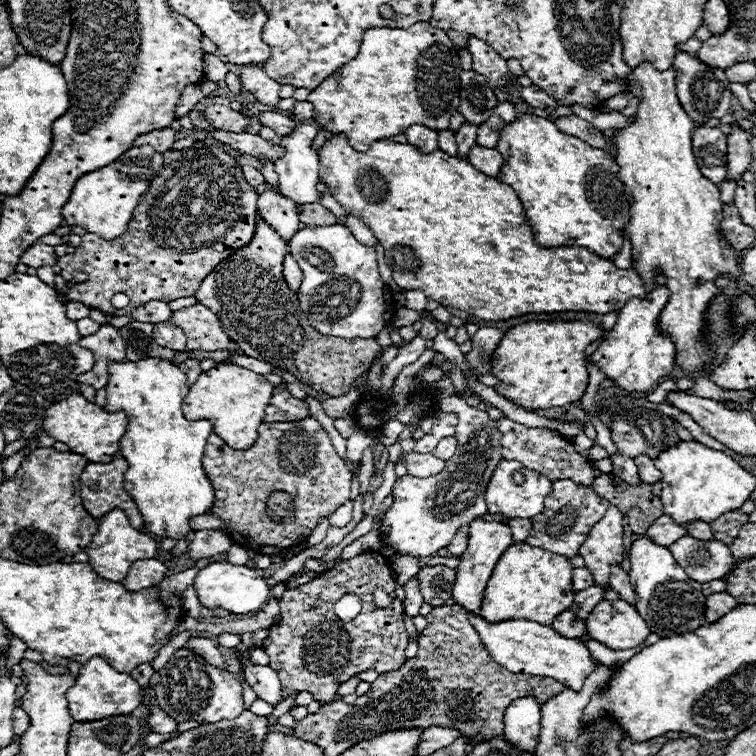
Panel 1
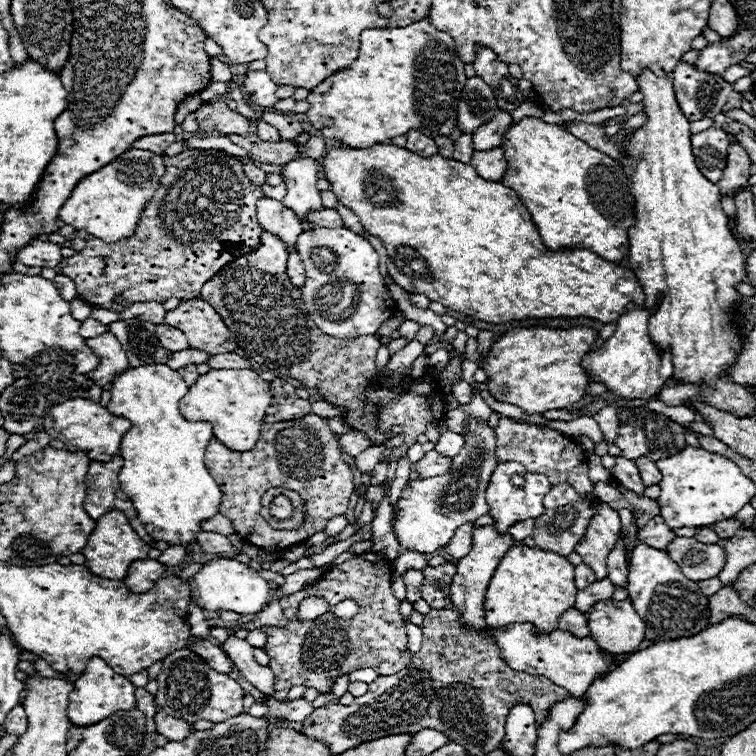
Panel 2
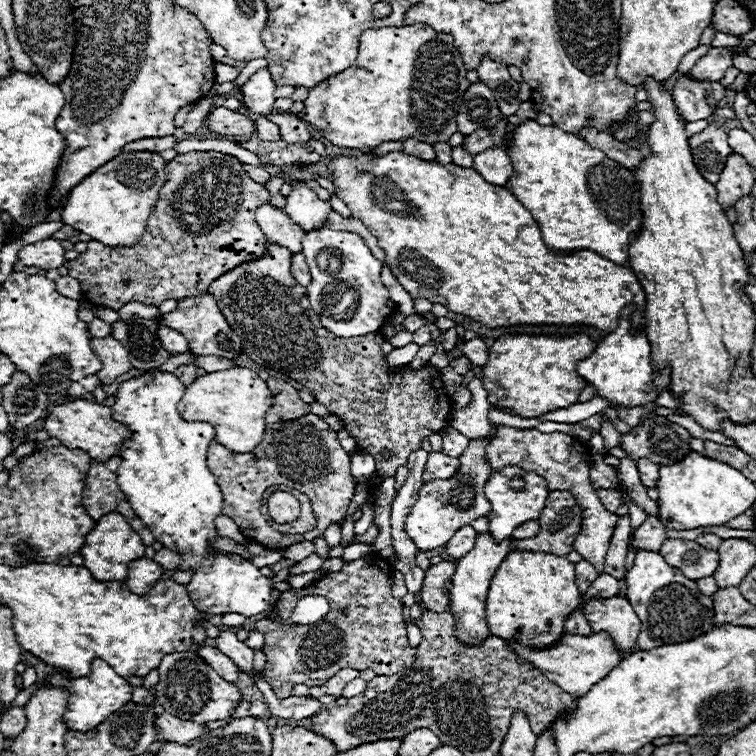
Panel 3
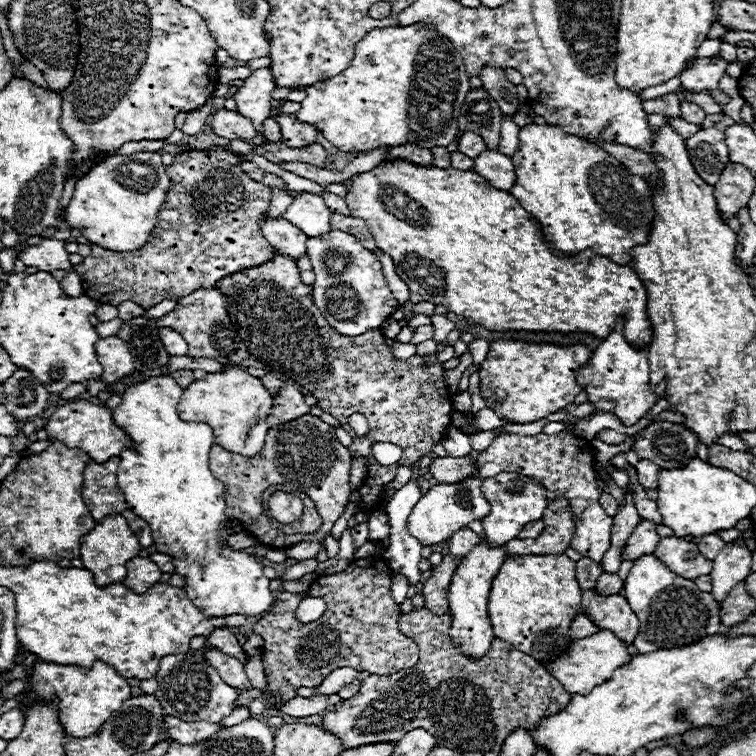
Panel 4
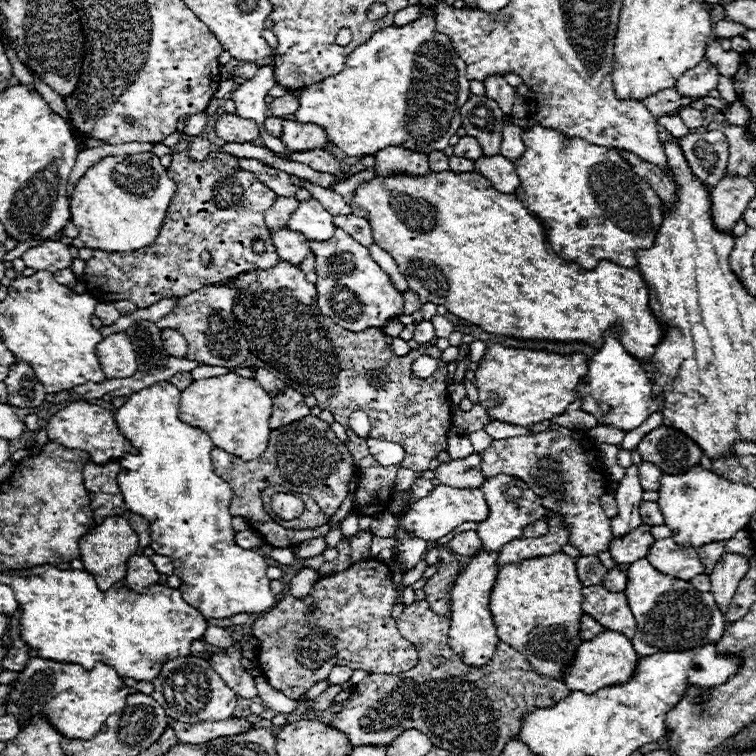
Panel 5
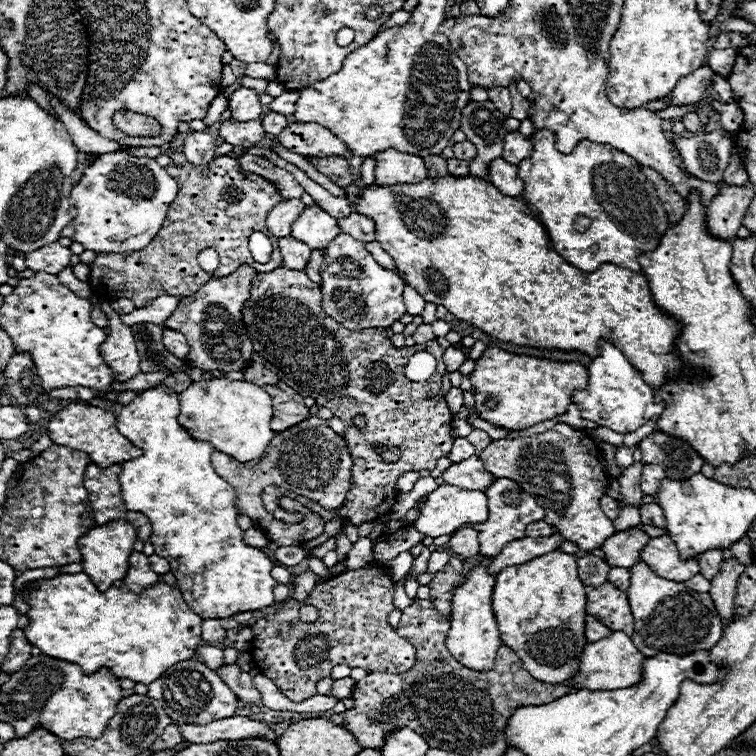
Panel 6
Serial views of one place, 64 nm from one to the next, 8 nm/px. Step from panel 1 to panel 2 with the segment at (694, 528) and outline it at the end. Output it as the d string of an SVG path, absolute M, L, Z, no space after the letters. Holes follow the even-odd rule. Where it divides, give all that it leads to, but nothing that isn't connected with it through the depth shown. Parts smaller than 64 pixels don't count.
M696 528L696 536L694 536L698 542L702 542L702 544L718 544L720 542L720 538L718 538L718 534L714 532L714 530L710 530L710 528Z

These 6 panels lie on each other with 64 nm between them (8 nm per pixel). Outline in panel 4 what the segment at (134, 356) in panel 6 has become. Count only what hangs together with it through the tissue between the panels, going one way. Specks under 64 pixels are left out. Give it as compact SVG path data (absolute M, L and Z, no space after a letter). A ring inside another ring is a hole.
M100 304L95 312L96 317L101 322L110 321L117 317L118 310L108 304ZM118 336L100 338L96 342L96 354L98 362L102 362L102 380L104 382L116 382L118 378L130 376L134 372L134 360L126 346L126 342Z

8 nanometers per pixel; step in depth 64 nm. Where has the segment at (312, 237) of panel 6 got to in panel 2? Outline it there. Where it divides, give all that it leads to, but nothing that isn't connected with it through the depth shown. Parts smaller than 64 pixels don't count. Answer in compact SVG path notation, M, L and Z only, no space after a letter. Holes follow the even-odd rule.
M296 158L284 166L284 184L288 194L284 196L282 204L292 208L298 220L306 222L306 214L314 210L322 210L322 200L316 188L318 170L312 158Z

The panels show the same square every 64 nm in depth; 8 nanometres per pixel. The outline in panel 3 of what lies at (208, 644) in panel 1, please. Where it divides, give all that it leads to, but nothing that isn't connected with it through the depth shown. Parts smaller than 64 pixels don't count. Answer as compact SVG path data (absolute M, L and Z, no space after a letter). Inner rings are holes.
M200 646L198 648L198 654L222 676L226 678L226 682L234 682L238 680L240 676L240 668L234 664L234 660L230 660L226 654L222 654L218 648L212 648L212 646Z

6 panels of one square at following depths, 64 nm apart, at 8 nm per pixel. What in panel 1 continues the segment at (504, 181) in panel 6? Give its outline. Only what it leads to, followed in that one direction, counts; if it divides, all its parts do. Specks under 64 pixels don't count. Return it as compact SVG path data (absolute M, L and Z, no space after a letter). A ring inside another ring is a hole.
M478 144L470 148L468 162L476 170L482 170L482 174L492 176L492 178L498 178L500 168L504 166L504 158L502 158L502 154L498 150L494 150L494 148L482 148Z

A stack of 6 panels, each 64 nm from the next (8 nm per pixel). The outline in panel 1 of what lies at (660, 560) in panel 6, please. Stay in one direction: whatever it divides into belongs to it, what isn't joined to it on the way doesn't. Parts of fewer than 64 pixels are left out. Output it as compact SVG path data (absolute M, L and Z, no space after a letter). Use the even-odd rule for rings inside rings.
M682 536L674 544L670 544L668 550L686 570L686 574L696 582L710 582L722 578L730 572L734 562L730 548L720 540L702 542L692 536Z

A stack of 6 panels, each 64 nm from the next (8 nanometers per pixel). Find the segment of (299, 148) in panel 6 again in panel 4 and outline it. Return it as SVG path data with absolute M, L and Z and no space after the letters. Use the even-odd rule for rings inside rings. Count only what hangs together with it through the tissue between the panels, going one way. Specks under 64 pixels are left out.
M278 114L278 116L274 116L274 120L280 124L282 142L290 148L310 146L318 140L318 128L312 124L304 124L304 122L290 118L286 114Z

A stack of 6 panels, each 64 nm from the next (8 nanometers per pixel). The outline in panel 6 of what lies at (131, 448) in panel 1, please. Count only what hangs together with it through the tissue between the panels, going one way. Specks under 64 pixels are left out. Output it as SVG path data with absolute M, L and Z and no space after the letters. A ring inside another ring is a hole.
M166 386L144 390L122 408L122 412L116 416L116 426L124 438L130 438L134 446L144 450L144 456L122 464L122 500L126 502L128 510L142 512L146 518L150 518L150 542L156 544L154 548L158 556L170 560L170 572L176 576L176 584L182 590L182 598L190 610L202 618L230 618L238 612L252 612L272 606L276 580L270 572L274 562L260 548L248 546L242 540L244 530L238 528L240 514L236 510L236 490L214 472L210 464L210 454L214 448L208 442L194 440L178 424L178 394Z

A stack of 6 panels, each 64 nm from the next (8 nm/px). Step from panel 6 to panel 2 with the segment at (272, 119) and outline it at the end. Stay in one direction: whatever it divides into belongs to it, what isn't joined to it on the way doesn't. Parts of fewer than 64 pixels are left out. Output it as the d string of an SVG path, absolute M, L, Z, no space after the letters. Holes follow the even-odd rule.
M256 120L256 130L258 130L258 138L266 138L266 142L280 142L280 134L274 126L266 124L264 120Z

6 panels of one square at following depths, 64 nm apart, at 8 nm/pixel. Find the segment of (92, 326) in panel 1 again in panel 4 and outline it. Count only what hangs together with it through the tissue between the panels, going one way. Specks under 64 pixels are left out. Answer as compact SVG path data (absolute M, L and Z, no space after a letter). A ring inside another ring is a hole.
M114 318L114 320L110 320L110 322L100 322L100 324L96 326L98 336L100 336L100 338L116 336L116 334L118 334L118 330L122 328L122 324L124 324L124 320L122 320L122 318Z

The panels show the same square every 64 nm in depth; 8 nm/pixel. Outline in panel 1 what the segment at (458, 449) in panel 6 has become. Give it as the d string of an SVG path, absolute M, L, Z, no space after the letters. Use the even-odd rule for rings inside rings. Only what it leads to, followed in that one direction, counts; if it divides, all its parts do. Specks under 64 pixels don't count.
M448 436L448 438L442 438L440 442L438 442L438 446L434 448L434 454L438 454L438 458L452 458L454 456L454 452L456 452L456 446L458 446L458 442L456 442L456 438L454 436Z

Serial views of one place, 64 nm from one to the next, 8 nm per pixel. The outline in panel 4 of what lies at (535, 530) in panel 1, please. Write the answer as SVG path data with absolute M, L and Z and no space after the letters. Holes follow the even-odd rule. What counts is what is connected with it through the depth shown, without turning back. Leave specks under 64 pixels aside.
M558 498L556 502L548 504L546 514L542 516L542 522L546 524L546 530L538 538L526 538L526 542L522 542L522 540L508 542L504 546L506 558L514 558L514 556L538 556L538 554L562 554L570 546L570 540L574 536L574 520L572 520L570 510L566 510L566 498Z

